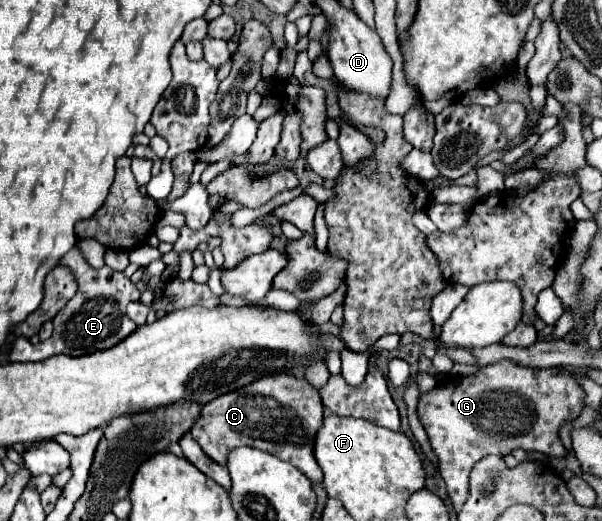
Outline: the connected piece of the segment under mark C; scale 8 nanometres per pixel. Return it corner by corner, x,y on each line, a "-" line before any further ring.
265,376
241,392
229,392
217,400
211,400
201,408
201,416
191,428
193,438
203,452
215,462
225,464
229,450
237,446
253,446
275,454
277,458
291,462
309,480
321,482
321,468
313,460
313,436
323,424
323,404
319,392
307,382
295,376

